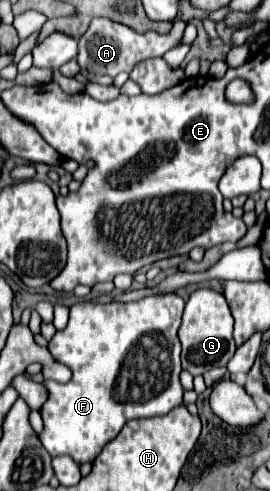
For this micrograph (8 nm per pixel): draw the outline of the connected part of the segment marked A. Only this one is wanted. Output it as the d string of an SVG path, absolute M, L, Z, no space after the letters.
M94 18L88 32L80 38L78 42L78 64L82 70L88 70L90 74L108 74L116 76L120 72L130 72L134 64L154 58L154 56L164 56L168 50L176 48L182 42L186 24L182 20L174 20L170 34L158 34L158 32L136 32L124 24L112 22L108 18Z

